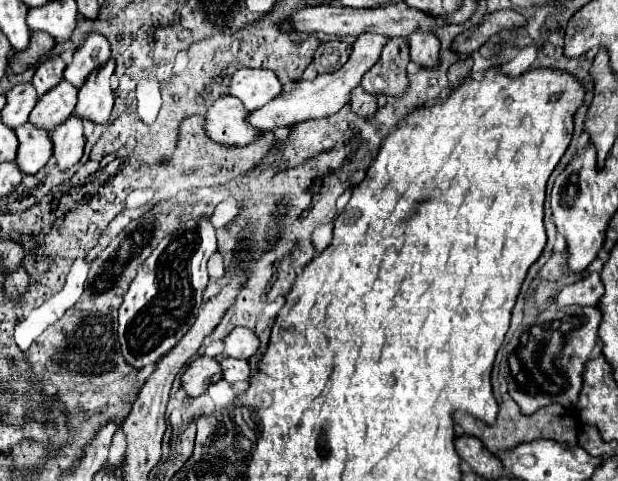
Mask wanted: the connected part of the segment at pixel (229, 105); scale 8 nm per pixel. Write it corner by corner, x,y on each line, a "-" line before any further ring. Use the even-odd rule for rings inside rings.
223,95
215,99
205,113
205,135
221,145
245,145
257,139
259,131
247,121
247,109
239,99

